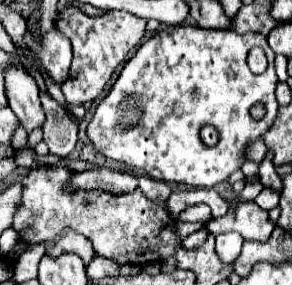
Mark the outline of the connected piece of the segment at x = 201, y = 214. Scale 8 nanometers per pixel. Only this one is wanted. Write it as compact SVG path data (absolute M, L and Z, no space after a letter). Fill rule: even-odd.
M188 206L180 212L180 220L210 220L210 208L208 206Z

